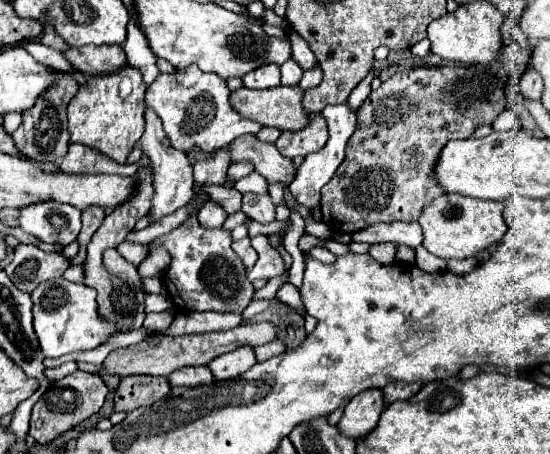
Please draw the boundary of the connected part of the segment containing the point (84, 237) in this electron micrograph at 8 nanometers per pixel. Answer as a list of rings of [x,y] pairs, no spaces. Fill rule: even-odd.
[[[97,206],[89,207],[82,212],[82,229],[77,237],[80,248],[78,254],[70,260],[71,266],[84,263],[87,253],[87,244],[90,242],[95,231],[100,227],[104,217],[104,209]]]

